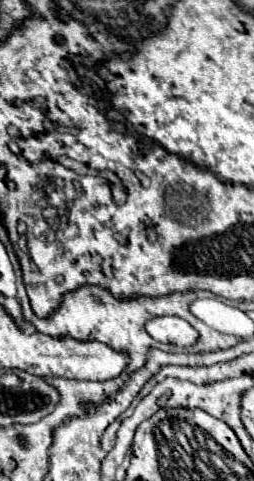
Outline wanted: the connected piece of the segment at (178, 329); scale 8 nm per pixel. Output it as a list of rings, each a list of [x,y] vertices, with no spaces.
[[[155,317],[147,323],[147,333],[159,343],[173,343],[177,347],[189,347],[197,341],[197,331],[179,317]]]

